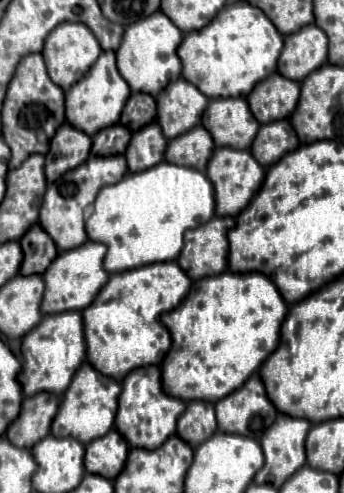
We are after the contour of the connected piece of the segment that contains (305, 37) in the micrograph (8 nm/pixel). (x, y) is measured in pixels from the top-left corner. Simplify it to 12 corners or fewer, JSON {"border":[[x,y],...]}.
{"border":[[307,25],[285,37],[279,73],[301,83],[327,61],[327,35]]}

